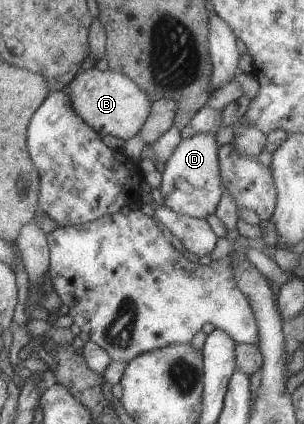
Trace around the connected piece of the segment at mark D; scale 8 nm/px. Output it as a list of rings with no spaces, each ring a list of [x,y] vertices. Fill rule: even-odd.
[[[198,132],[193,136],[181,138],[174,147],[170,157],[165,161],[161,173],[159,191],[162,195],[163,204],[174,213],[193,218],[205,218],[215,213],[220,197],[224,189],[221,187],[221,175],[217,158],[219,143],[216,141],[214,132]],[[176,178],[184,179],[190,185],[190,191],[180,191],[174,187]]]

